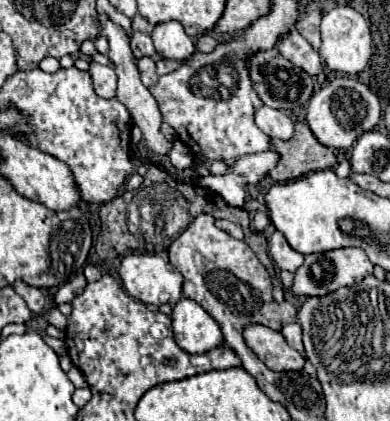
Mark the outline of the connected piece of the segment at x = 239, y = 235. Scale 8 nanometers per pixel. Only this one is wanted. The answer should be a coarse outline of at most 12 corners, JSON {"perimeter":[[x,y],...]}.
{"perimeter":[[218,219],[216,227],[224,229],[234,239],[244,239],[240,225]]}

